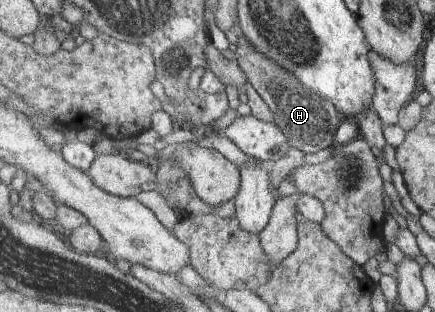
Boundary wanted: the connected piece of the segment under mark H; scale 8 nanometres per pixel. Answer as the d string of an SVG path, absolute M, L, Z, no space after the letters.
M248 36L240 38L240 48L235 49L234 56L245 72L247 80L254 85L266 104L270 106L274 121L282 128L282 132L286 132L292 147L304 153L314 154L336 144L334 135L342 124L342 116L332 102L325 100L314 90L302 84L298 76L294 76L286 68L282 68L278 62L268 58L266 52L262 54L258 48L254 48Z

